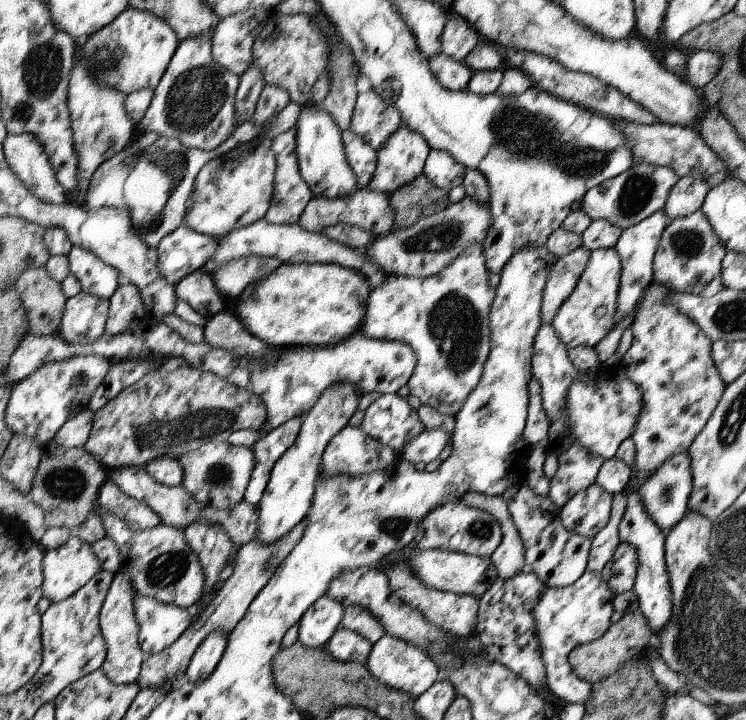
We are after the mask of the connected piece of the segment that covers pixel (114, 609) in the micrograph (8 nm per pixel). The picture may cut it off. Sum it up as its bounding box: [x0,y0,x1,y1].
[100,570,146,684]

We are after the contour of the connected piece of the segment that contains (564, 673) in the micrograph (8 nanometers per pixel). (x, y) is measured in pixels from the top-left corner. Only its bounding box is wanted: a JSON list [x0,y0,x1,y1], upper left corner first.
[532,491,626,704]

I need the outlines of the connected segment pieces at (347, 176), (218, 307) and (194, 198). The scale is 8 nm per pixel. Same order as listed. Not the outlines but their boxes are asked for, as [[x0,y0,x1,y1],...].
[[295,104,357,198],[175,270,224,320],[183,138,277,238]]

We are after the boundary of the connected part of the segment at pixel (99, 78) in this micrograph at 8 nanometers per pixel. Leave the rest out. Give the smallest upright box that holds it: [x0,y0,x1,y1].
[80,6,180,95]

